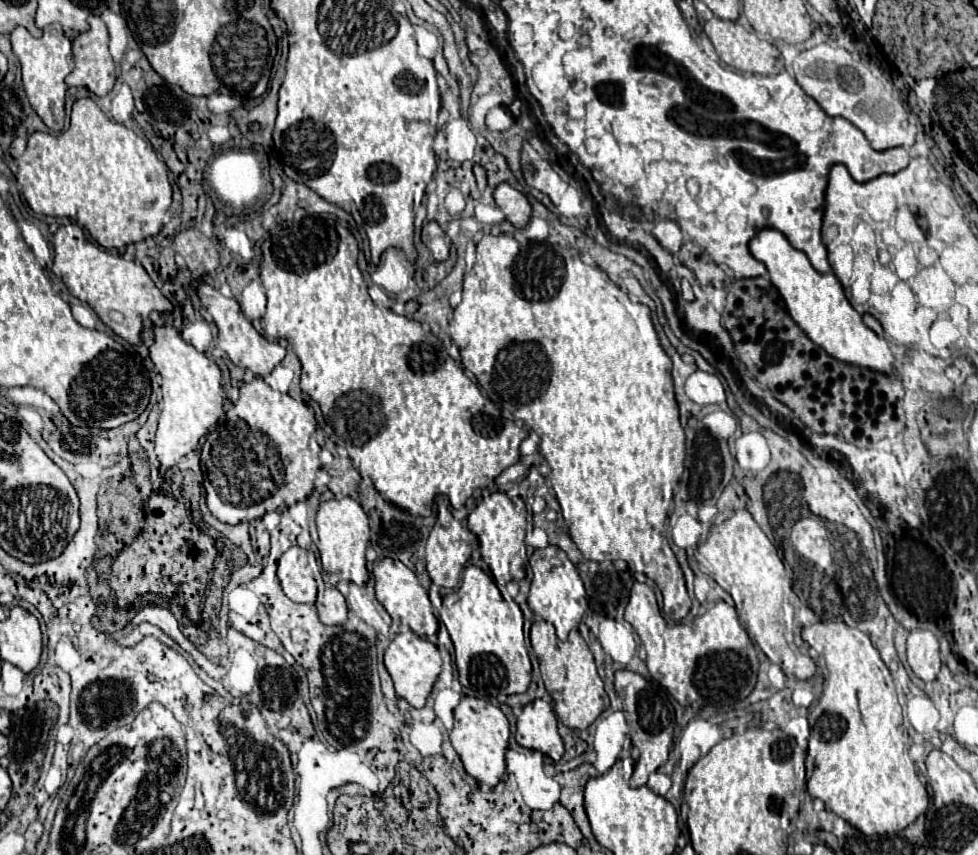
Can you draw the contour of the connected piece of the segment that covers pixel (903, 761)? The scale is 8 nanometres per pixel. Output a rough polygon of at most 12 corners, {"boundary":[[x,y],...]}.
{"boundary":[[827,625],[807,781],[863,835],[930,798],[871,639]]}

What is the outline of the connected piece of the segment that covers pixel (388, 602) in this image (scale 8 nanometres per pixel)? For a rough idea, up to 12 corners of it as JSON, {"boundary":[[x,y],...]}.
{"boundary":[[387,557],[375,563],[375,595],[419,637],[439,621],[415,573]]}

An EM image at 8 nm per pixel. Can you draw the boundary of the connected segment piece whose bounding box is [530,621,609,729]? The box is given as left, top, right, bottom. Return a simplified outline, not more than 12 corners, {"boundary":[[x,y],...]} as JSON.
{"boundary":[[547,621],[530,642],[557,719],[587,729],[609,707],[577,629]]}

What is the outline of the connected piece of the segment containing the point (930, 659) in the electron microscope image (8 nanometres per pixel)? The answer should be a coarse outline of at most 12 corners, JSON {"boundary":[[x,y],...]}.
{"boundary":[[913,629],[907,661],[919,679],[933,681],[941,667],[937,637]]}

